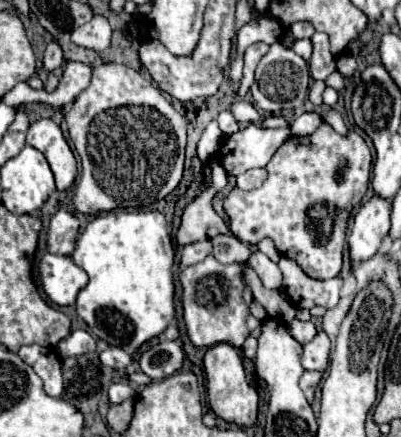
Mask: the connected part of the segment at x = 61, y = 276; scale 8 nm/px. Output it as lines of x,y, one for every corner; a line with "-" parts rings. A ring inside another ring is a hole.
44,254
38,264
38,274
40,274
42,290
46,292
50,302
58,306
74,304
76,294
88,282
86,272
78,268
70,256

